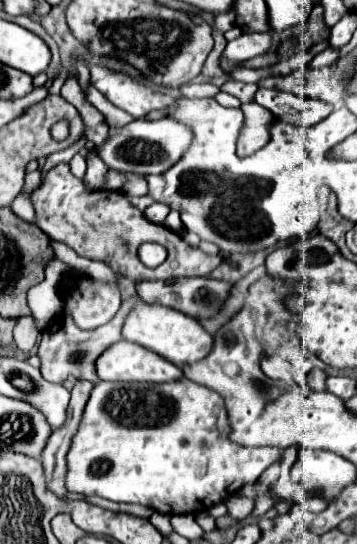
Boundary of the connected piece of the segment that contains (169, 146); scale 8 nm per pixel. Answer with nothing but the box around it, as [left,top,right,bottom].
[97,117,193,175]

